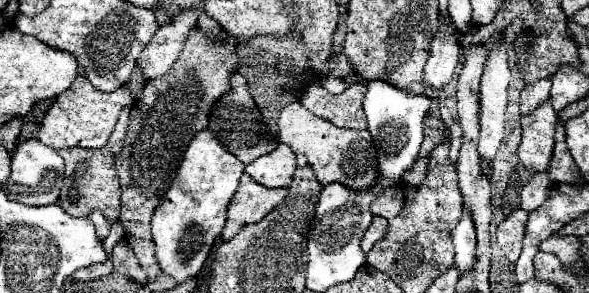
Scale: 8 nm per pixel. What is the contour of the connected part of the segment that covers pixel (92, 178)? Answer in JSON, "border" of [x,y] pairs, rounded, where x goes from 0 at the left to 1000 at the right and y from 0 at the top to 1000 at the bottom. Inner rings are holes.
{"border":[[[211,365],[202,392],[199,433],[185,474],[185,488],[171,509],[141,509],[141,502],[117,502],[104,509],[100,529],[110,543],[110,625],[100,672],[100,706],[124,734],[124,741],[148,741],[154,720],[171,720],[185,761],[195,761],[202,747],[205,713],[205,631],[195,577],[195,536],[209,509],[212,474],[212,433],[219,406],[222,365]]]}

